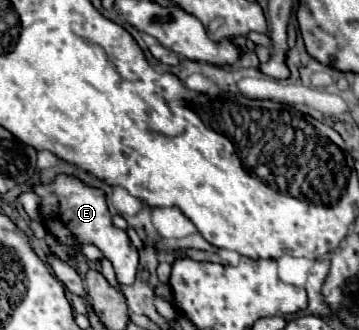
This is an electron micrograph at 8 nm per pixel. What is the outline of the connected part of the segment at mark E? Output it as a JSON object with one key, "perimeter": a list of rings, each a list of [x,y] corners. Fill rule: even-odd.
{"perimeter":[[[59,176],[51,184],[37,186],[35,192],[43,198],[41,214],[45,220],[45,228],[57,240],[71,244],[75,250],[81,250],[83,242],[93,242],[111,260],[119,284],[133,284],[135,282],[135,274],[137,274],[137,266],[139,266],[139,252],[131,244],[127,232],[113,226],[111,214],[109,214],[106,199],[101,190],[89,188],[89,186],[81,184],[79,180],[73,180],[67,176]]]}

